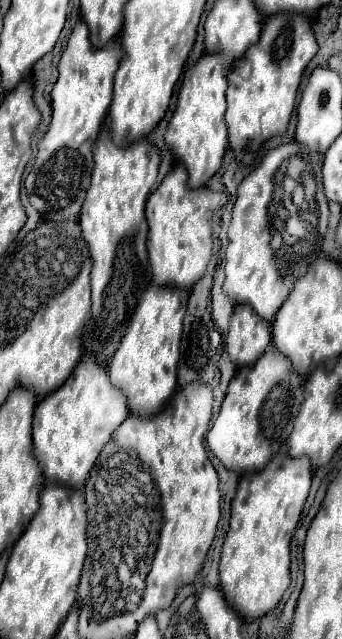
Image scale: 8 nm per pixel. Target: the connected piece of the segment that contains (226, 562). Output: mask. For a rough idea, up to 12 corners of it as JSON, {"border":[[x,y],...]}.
{"border":[[275,455],[239,481],[219,573],[247,619],[291,583],[313,471]]}

